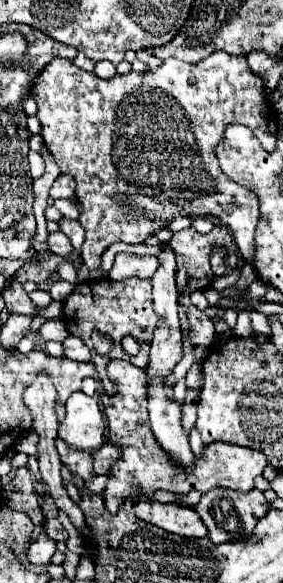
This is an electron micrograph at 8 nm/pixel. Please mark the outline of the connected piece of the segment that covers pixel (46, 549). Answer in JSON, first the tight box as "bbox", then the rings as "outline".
{"bbox":[27,532,55,566],"outline":[[[43,532],[41,536],[29,546],[27,550],[27,558],[31,564],[41,564],[41,566],[47,566],[51,562],[51,556],[55,554],[55,542],[51,538],[47,538]]]}

